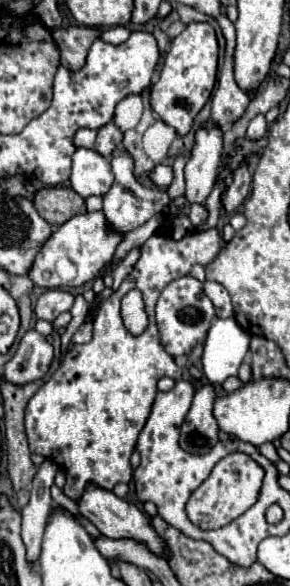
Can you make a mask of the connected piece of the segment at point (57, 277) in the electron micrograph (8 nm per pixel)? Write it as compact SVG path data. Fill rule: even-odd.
M86 212L78 214L64 224L56 226L50 238L42 244L36 254L32 268L28 270L28 278L38 288L72 288L82 286L88 280L100 276L104 266L112 260L112 254L122 240L122 234L110 234L106 230L106 218L102 212Z

